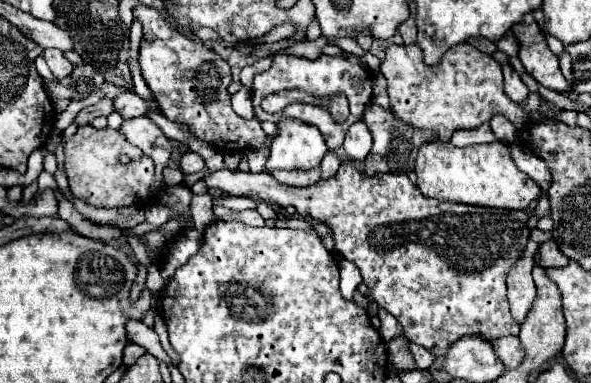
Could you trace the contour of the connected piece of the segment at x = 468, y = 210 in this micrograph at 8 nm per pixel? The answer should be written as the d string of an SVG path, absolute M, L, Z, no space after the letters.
M343 163L339 167L339 171L331 177L331 179L321 179L317 181L315 185L311 187L287 187L287 185L281 185L277 179L273 179L269 173L233 173L229 169L221 169L221 171L215 171L211 175L205 177L207 185L209 187L219 187L223 189L225 193L229 195L243 195L243 197L251 197L251 199L257 199L257 201L267 201L271 205L281 205L281 207L287 207L287 205L293 205L297 209L299 215L305 215L309 221L321 221L321 223L327 223L331 229L333 229L333 239L335 239L335 247L337 251L351 263L355 263L361 273L363 273L363 283L369 287L371 291L371 297L377 301L379 307L387 309L403 327L405 331L405 337L411 341L411 343L417 343L421 347L425 347L429 353L433 353L435 357L445 357L447 355L447 349L459 341L461 337L465 335L483 335L487 339L497 339L497 337L503 337L503 335L519 335L519 325L515 323L515 319L511 317L509 313L509 303L507 303L507 293L505 293L505 277L507 277L507 271L509 267L513 265L513 261L517 261L521 257L521 251L529 239L529 233L531 229L527 227L527 213L525 211L509 211L509 209L489 209L489 207L475 207L475 205L465 205L465 203L453 203L453 201L439 201L439 199L429 199L425 195L421 195L421 191L409 181L409 177L405 173L377 173L377 175L365 175L365 167L359 167L359 165L349 165L349 163Z

